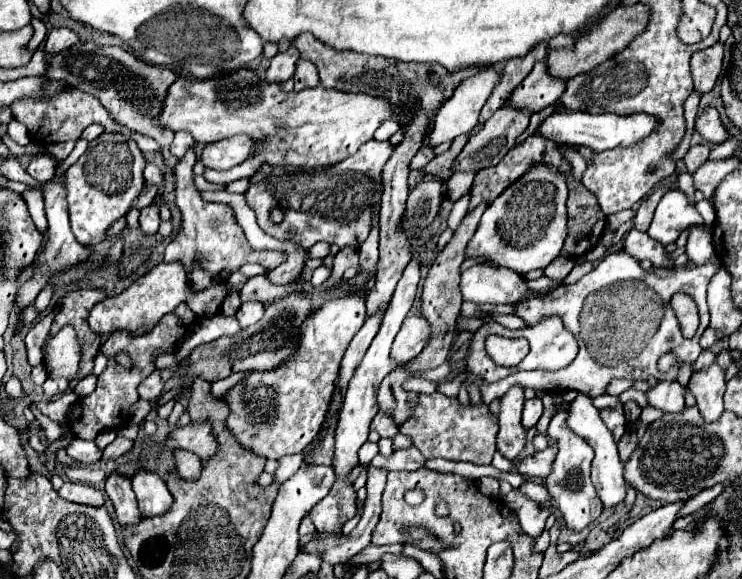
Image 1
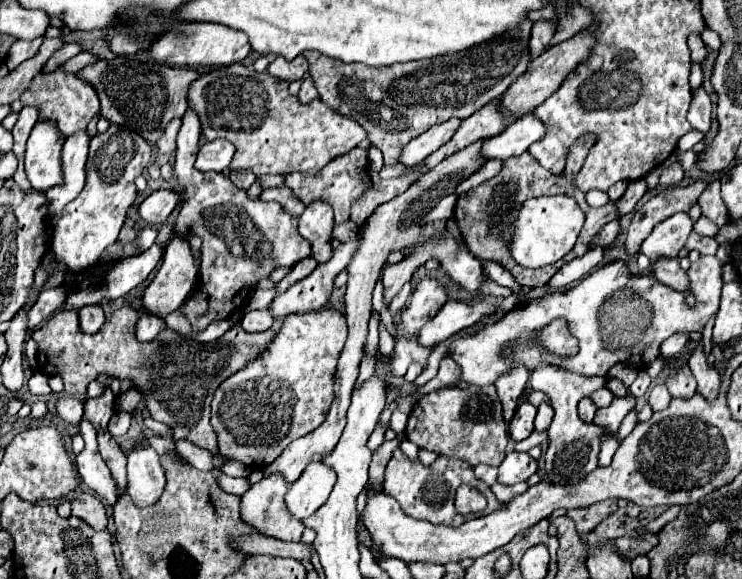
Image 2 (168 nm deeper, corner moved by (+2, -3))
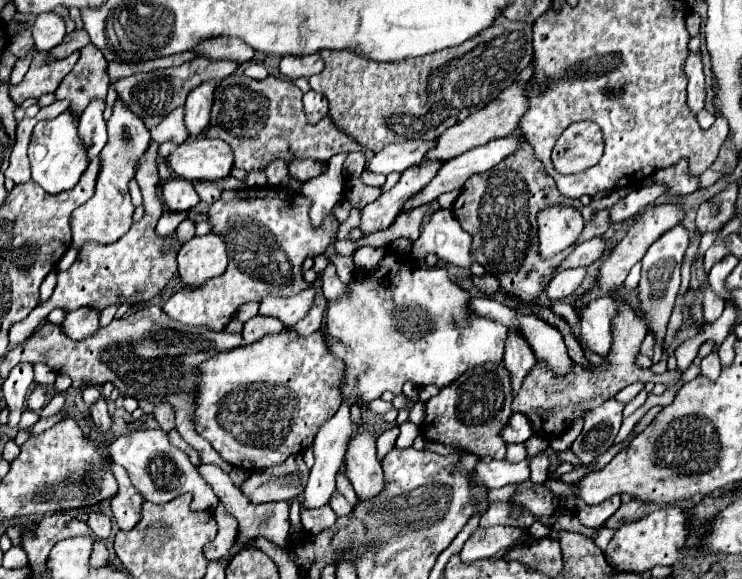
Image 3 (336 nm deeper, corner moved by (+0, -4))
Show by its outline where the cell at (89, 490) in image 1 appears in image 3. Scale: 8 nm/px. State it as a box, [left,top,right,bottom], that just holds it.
[88,512,112,540]

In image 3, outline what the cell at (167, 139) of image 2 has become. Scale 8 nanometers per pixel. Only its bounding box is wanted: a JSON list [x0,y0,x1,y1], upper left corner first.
[150,108,188,144]

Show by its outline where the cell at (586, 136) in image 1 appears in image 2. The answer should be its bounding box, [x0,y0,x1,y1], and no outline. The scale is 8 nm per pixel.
[482,113,546,159]

